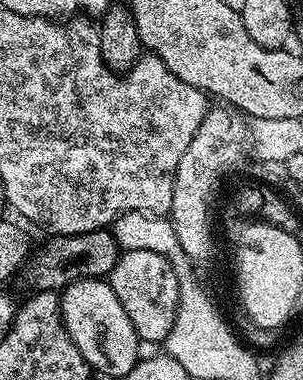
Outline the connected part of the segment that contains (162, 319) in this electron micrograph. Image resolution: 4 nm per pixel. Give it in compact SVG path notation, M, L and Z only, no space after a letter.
M151 249L121 251L107 281L115 289L115 297L119 297L131 325L135 325L138 340L142 344L164 344L179 305L179 281L169 262L159 253L151 253Z

